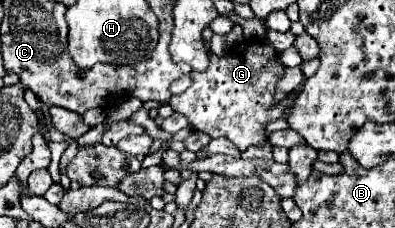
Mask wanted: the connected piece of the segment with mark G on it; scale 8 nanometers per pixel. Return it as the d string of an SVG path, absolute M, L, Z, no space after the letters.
M245 41L223 57L211 53L209 61L211 63L207 71L193 71L193 85L185 93L171 97L169 105L177 113L183 113L197 131L203 131L209 137L227 137L239 147L239 151L267 141L267 123L285 117L287 105L291 101L289 95L279 105L273 105L275 83L285 71L279 63L277 51L273 51L267 43Z

